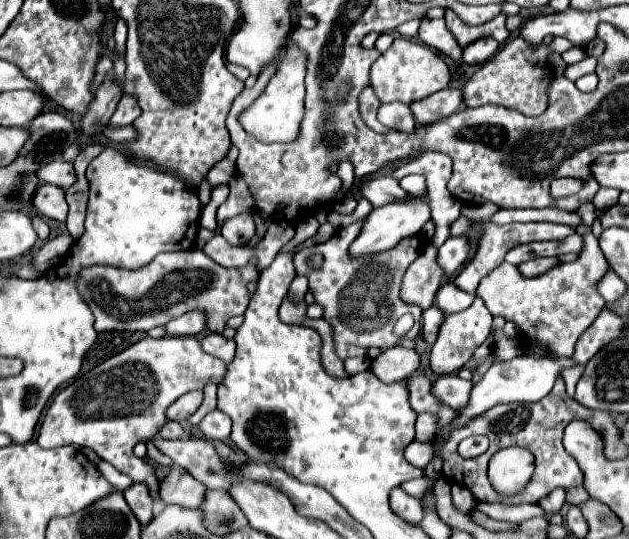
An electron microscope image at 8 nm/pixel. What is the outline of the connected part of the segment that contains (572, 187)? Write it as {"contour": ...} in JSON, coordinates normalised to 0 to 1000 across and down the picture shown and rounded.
{"contour":[[[886,330],[876,338],[876,362],[886,369],[916,360],[927,345],[928,338],[914,330]]]}

